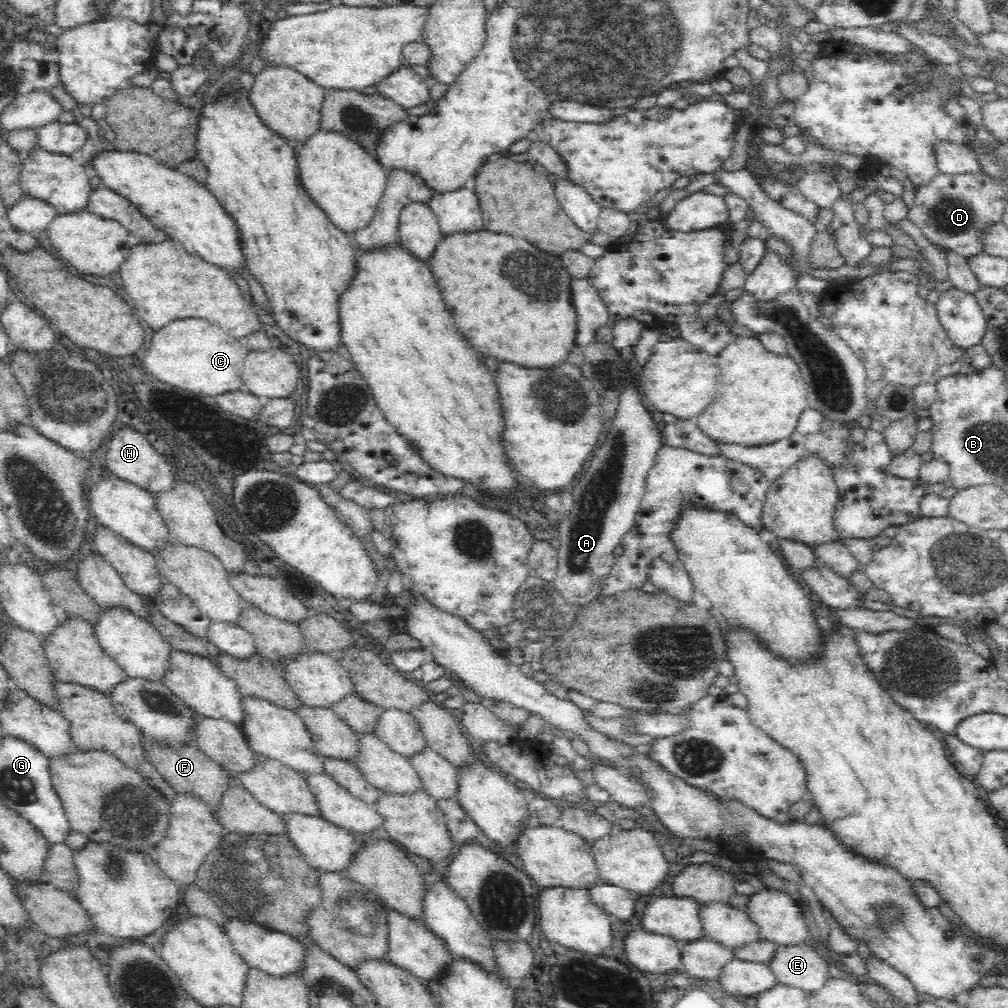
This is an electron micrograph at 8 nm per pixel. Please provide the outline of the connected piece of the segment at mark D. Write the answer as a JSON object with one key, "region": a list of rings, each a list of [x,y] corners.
{"region":[[[982,171],[966,174],[936,173],[929,181],[915,188],[914,202],[908,208],[906,218],[922,231],[922,234],[942,250],[972,258],[984,253],[982,234],[992,224],[1003,222],[1003,188]]]}

